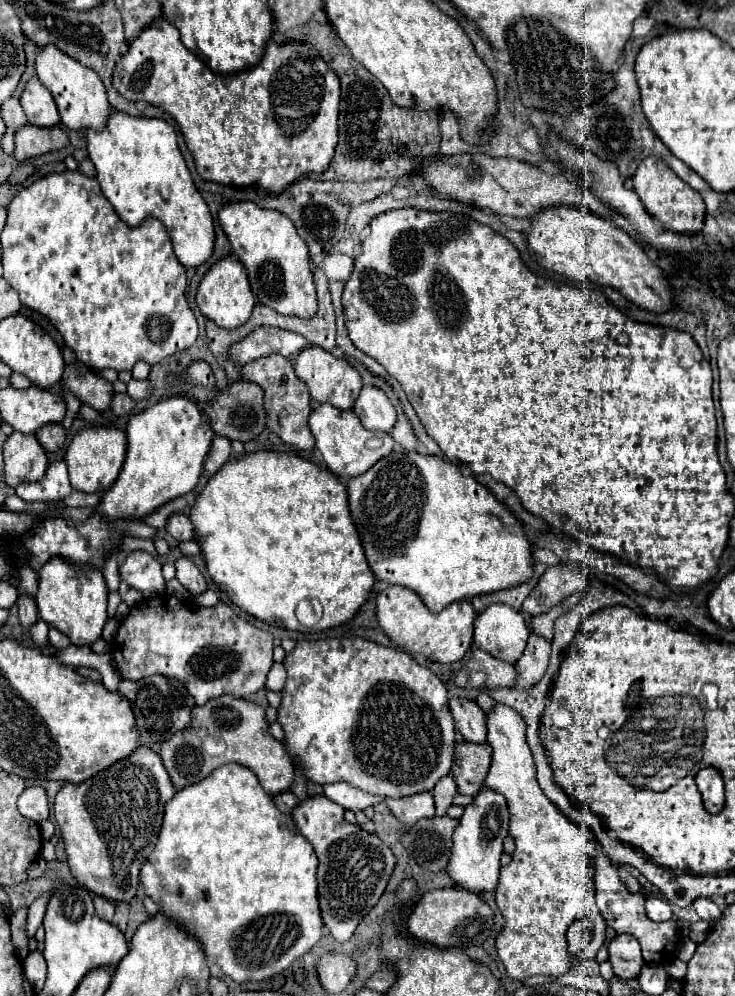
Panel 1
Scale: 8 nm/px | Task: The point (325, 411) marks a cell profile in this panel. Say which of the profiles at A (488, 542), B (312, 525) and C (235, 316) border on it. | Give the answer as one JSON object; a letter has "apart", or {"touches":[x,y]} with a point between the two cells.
{"A":{"touches":[369,467]},"B":{"touches":[333,473]},"C":"apart"}

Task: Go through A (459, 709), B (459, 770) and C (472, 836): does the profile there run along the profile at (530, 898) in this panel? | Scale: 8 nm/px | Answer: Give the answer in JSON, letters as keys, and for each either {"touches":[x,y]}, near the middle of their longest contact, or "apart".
{"A":{"touches":[486,728]},"B":{"touches":[490,761]},"C":{"touches":[505,800]}}

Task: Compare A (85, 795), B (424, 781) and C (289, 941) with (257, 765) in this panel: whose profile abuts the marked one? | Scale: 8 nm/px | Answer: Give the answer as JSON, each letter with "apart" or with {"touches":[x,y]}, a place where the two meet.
{"A":{"touches":[167,771]},"B":{"touches":[286,752]},"C":{"touches":[227,763]}}

